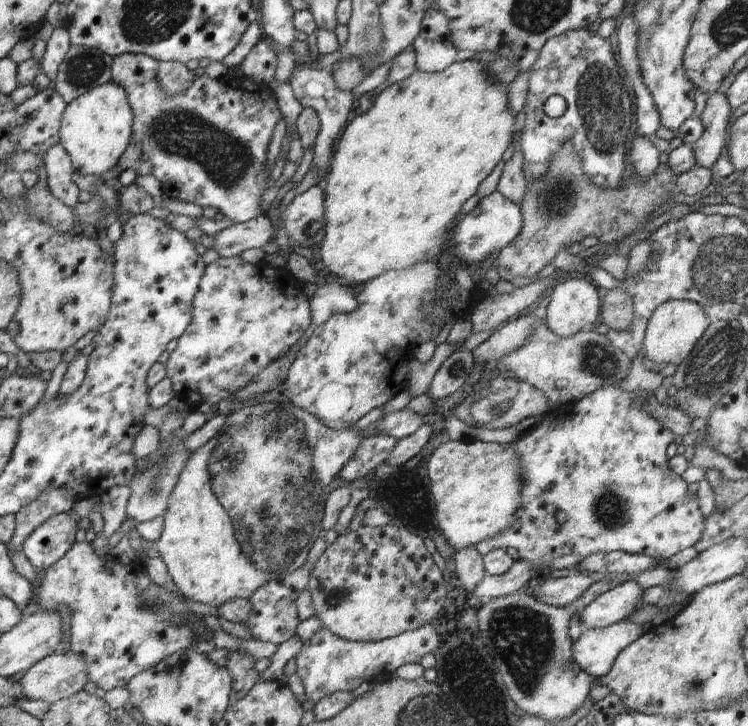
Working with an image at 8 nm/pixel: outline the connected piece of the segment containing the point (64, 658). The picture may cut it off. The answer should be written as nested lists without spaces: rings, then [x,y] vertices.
[[[70,650],[39,660],[25,671],[20,685],[26,698],[55,703],[82,691],[88,680],[84,657]]]

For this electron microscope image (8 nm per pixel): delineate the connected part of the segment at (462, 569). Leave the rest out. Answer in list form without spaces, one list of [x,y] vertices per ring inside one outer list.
[[[470,547],[455,551],[454,560],[457,578],[469,593],[473,593],[487,575],[483,565],[483,556],[476,547]]]

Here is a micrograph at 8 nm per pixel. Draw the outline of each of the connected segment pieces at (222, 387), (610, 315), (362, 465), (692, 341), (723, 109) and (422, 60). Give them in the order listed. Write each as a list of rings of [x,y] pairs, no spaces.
[[[220,257],[214,263],[205,265],[204,274],[194,295],[191,310],[192,320],[184,334],[177,338],[178,346],[170,352],[170,357],[166,363],[167,377],[172,381],[176,396],[190,404],[192,409],[198,408],[202,402],[208,402],[211,406],[218,407],[220,404],[223,405],[225,401],[228,401],[231,395],[235,395],[236,392],[248,385],[252,378],[260,374],[271,362],[286,354],[287,350],[300,340],[300,337],[308,330],[308,326],[311,323],[309,298],[306,296],[306,293],[302,292],[302,288],[304,288],[304,284],[298,282],[298,279],[296,280],[294,276],[290,276],[290,271],[287,267],[274,268],[265,260],[257,264],[251,264],[245,262],[242,257]]]
[[[624,287],[608,290],[602,300],[603,323],[612,330],[626,330],[634,316],[632,297],[624,291]]]
[[[390,435],[366,437],[360,441],[354,456],[340,469],[338,481],[350,483],[352,480],[364,478],[387,459],[389,452],[396,446],[397,438]]]
[[[684,299],[669,300],[654,309],[652,316],[647,322],[643,348],[645,356],[650,364],[673,364],[683,363],[694,350],[696,342],[702,338],[711,320],[705,313],[704,308],[692,301]]]
[[[710,93],[700,120],[704,128],[702,136],[690,144],[694,153],[695,166],[711,169],[722,154],[728,139],[729,125],[732,123],[732,108],[723,94]]]
[[[434,8],[426,10],[412,46],[417,70],[429,73],[439,73],[448,68],[459,51],[451,41],[448,17]]]

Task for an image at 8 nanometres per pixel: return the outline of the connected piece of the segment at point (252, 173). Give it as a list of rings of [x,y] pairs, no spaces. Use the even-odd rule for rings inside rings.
[[[122,53],[111,62],[113,82],[126,93],[133,112],[133,136],[143,154],[148,154],[152,174],[161,182],[164,198],[178,199],[205,208],[214,206],[235,223],[256,218],[260,212],[260,196],[271,186],[263,176],[270,137],[276,123],[283,118],[274,91],[266,83],[254,83],[246,77],[235,80],[226,76],[211,79],[207,74],[196,77],[181,95],[166,95],[157,79],[159,61],[145,54]]]

